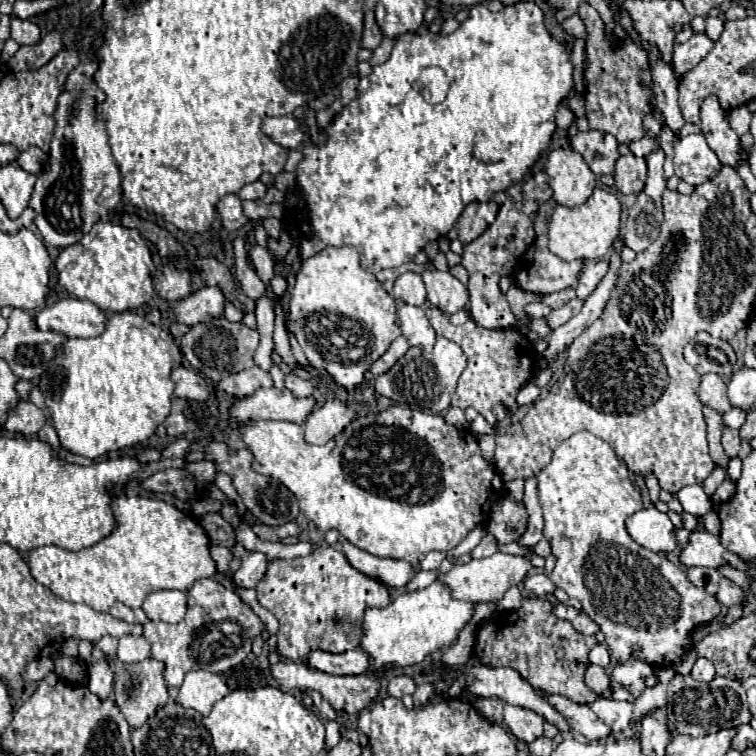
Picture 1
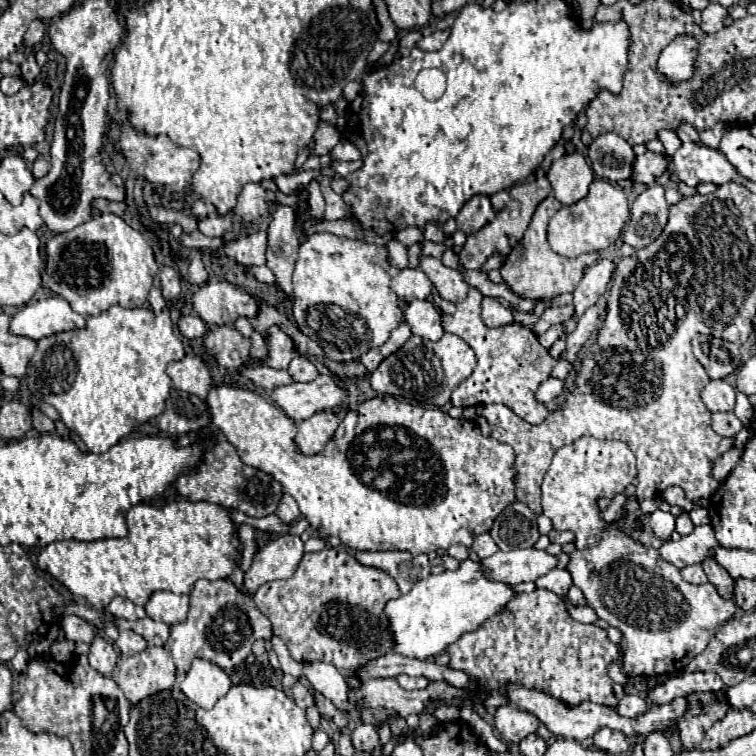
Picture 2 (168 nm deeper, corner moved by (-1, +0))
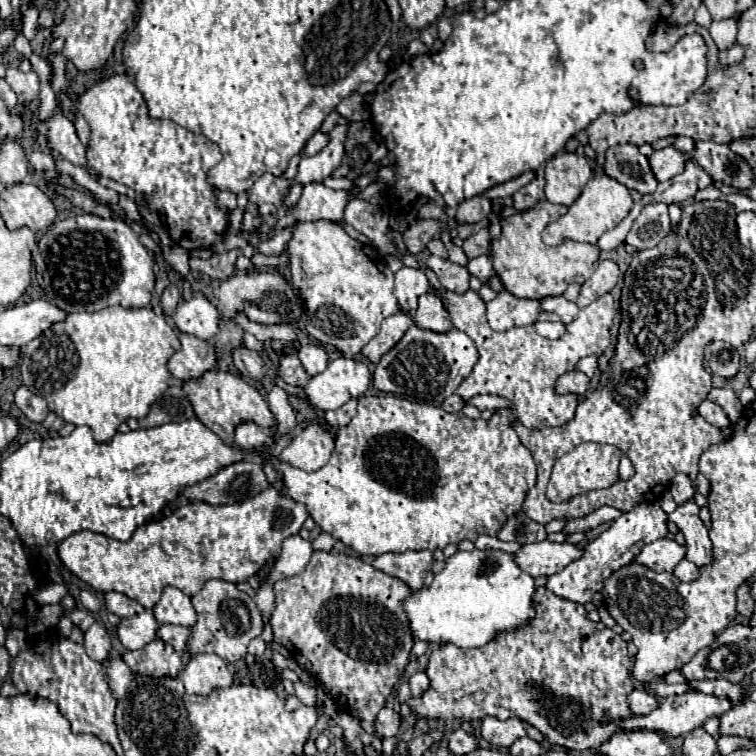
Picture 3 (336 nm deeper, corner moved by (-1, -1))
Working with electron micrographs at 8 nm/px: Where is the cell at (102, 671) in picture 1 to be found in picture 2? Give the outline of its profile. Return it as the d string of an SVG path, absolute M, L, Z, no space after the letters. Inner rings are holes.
M95 636L91 642L91 652L89 652L89 664L101 672L103 676L113 676L115 664L117 664L117 652L113 650L113 644L103 640L101 636Z

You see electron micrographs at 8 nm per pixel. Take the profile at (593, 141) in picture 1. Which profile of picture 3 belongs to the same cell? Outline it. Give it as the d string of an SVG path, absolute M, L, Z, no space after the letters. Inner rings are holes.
M617 145L607 151L605 173L629 189L639 191L641 195L651 195L657 189L657 179L649 167L645 155L639 153L635 145Z

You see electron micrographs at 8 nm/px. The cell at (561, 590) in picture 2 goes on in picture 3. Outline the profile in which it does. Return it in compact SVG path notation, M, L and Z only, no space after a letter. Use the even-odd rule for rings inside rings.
M641 503L641 505L633 507L631 511L623 513L617 521L613 521L613 525L607 531L603 531L597 539L593 539L581 559L573 561L563 571L551 575L547 581L547 589L573 603L589 603L593 599L593 595L603 589L605 579L611 573L629 565L643 545L647 545L655 539L667 537L667 533L669 533L667 531L667 513L659 507L659 503Z

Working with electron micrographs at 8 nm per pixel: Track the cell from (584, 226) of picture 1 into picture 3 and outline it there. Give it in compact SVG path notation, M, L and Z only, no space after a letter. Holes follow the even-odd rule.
M605 173L595 175L593 179L587 181L583 193L569 207L569 211L559 221L549 223L545 227L543 241L545 241L545 245L559 245L563 239L573 239L573 241L581 241L581 243L597 243L597 239L607 229L613 229L621 219L625 219L629 215L631 207L633 207L631 191L625 185L621 185L619 181L611 179Z

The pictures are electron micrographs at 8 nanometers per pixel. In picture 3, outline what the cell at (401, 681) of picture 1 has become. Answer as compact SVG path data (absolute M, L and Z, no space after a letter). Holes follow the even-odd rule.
M415 673L409 679L409 687L411 687L411 695L413 697L421 697L429 689L429 677L425 673Z

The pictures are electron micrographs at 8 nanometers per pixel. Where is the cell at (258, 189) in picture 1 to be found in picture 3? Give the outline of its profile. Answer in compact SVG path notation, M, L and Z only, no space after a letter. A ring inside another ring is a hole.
M343 125L333 127L329 145L321 153L317 153L313 157L303 157L301 159L299 173L293 179L293 183L307 185L307 183L313 183L313 181L327 179L343 163L343 157L345 157L343 141L345 141L345 135L347 135L347 127L343 127Z

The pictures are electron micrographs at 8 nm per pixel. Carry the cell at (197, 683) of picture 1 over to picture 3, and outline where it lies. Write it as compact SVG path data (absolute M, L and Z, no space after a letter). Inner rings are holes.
M199 653L187 661L181 673L181 681L187 693L209 695L215 687L231 687L233 675L221 657L213 653Z

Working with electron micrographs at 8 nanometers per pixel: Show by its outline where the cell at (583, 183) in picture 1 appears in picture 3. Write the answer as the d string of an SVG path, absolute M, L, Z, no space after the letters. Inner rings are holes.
M559 151L545 165L545 197L549 203L571 205L591 179L591 165L583 155Z

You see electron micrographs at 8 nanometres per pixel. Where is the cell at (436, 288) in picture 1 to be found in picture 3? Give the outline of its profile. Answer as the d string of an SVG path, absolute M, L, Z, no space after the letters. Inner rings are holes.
M431 255L427 259L427 267L431 267L437 273L441 285L447 291L465 293L469 289L469 271L467 271L467 267L455 265L449 259L441 259L441 257L435 257L435 255Z

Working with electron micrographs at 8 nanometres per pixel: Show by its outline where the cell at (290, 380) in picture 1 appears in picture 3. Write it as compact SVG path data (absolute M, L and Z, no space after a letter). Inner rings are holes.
M315 343L301 347L299 349L299 359L301 359L301 363L303 363L303 367L307 369L309 375L317 375L317 373L325 371L329 361L331 361L329 353L321 345L315 345Z

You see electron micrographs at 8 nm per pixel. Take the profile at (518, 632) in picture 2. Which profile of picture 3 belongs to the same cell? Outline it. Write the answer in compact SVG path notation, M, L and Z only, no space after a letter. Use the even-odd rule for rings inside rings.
M537 587L535 603L537 617L531 625L513 633L499 633L491 643L479 649L461 649L457 645L435 647L427 665L431 687L421 699L409 699L413 713L417 717L443 721L477 721L487 715L497 719L517 717L539 729L551 745L561 745L573 751L599 749L615 733L627 733L627 729L613 729L613 725L605 725L605 721L633 717L627 705L627 695L635 689L627 643L603 623L589 621L583 605L561 599L547 587Z

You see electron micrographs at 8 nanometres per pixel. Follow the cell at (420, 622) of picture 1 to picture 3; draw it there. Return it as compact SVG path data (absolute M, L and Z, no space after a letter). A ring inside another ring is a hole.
M493 549L457 551L429 587L405 601L415 639L429 643L455 643L471 649L493 641L499 633L525 627L535 617L535 579L519 569L513 553Z

